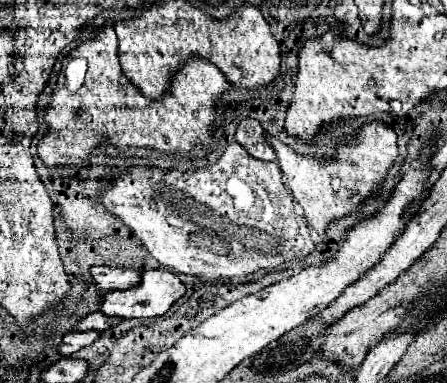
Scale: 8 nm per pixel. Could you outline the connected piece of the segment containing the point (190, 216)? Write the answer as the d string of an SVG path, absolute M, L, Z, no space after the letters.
M237 143L227 145L219 161L207 169L165 173L153 167L131 167L121 175L121 179L107 179L99 185L105 187L103 205L107 211L117 215L163 267L199 277L205 283L241 279L261 269L279 271L283 265L299 265L317 249L305 217L299 215L295 207L295 199L285 183L279 163L251 159L251 155L247 155L247 151Z

